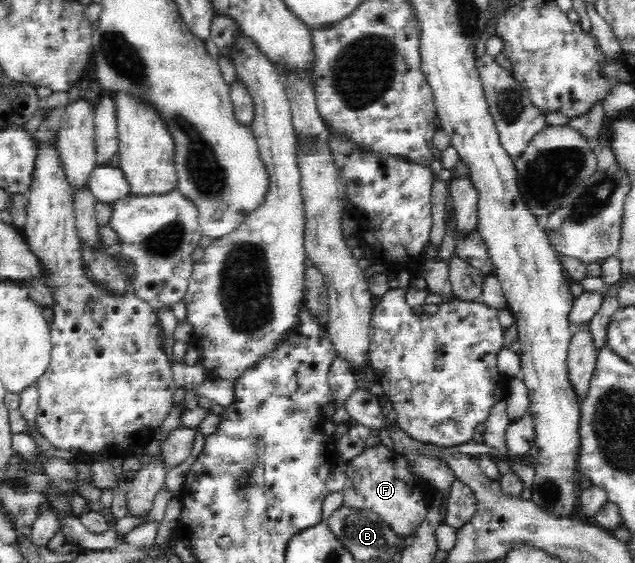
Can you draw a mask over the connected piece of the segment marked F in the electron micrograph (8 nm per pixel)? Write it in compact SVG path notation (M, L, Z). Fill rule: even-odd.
M380 442L347 460L346 476L341 506L377 514L398 538L410 536L420 529L428 512L428 498L437 494L435 488L412 472L406 455L396 454Z

